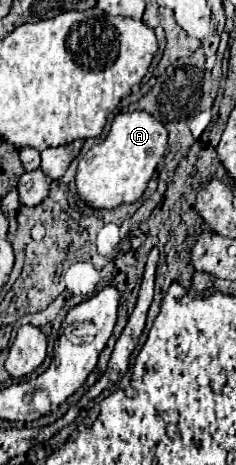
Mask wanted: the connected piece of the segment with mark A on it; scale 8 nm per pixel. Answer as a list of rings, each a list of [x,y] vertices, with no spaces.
[[[144,110],[116,114],[106,140],[92,146],[78,164],[78,194],[92,208],[116,208],[120,204],[132,204],[140,200],[158,162],[164,158],[166,148],[168,132],[154,116]]]

